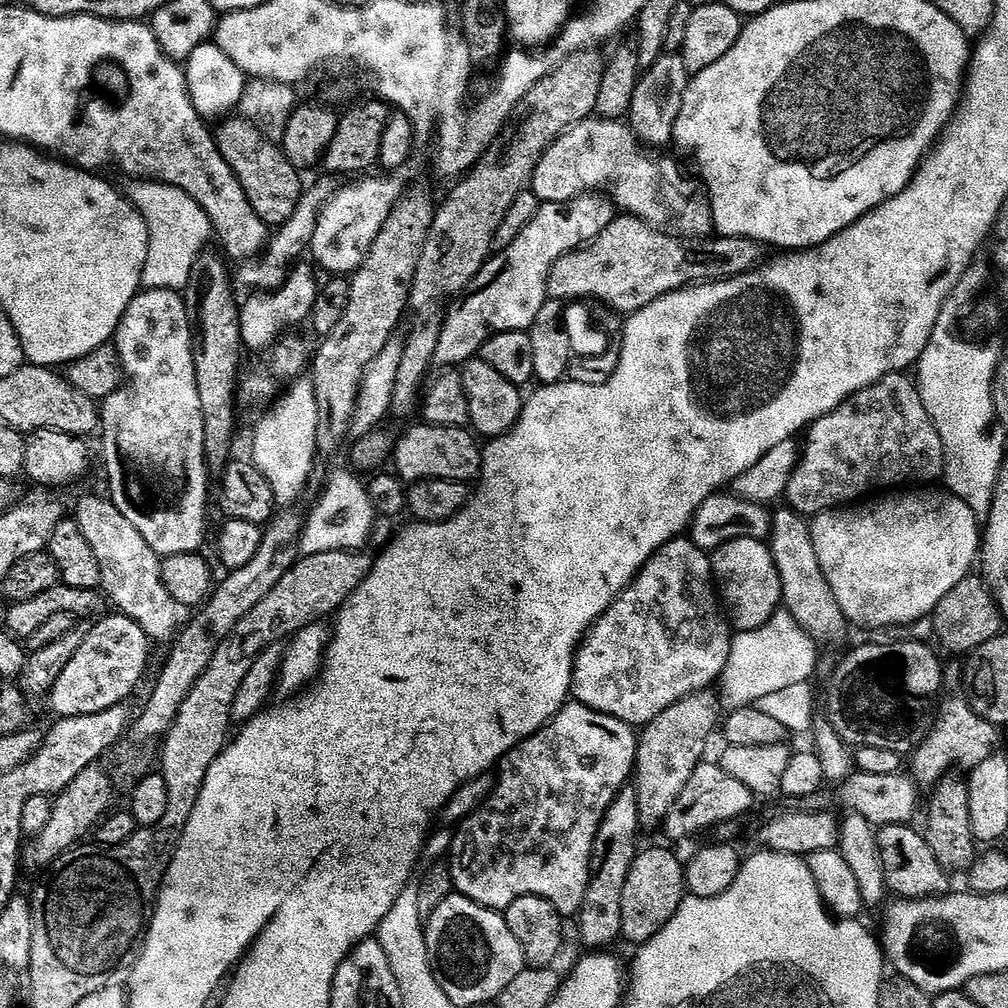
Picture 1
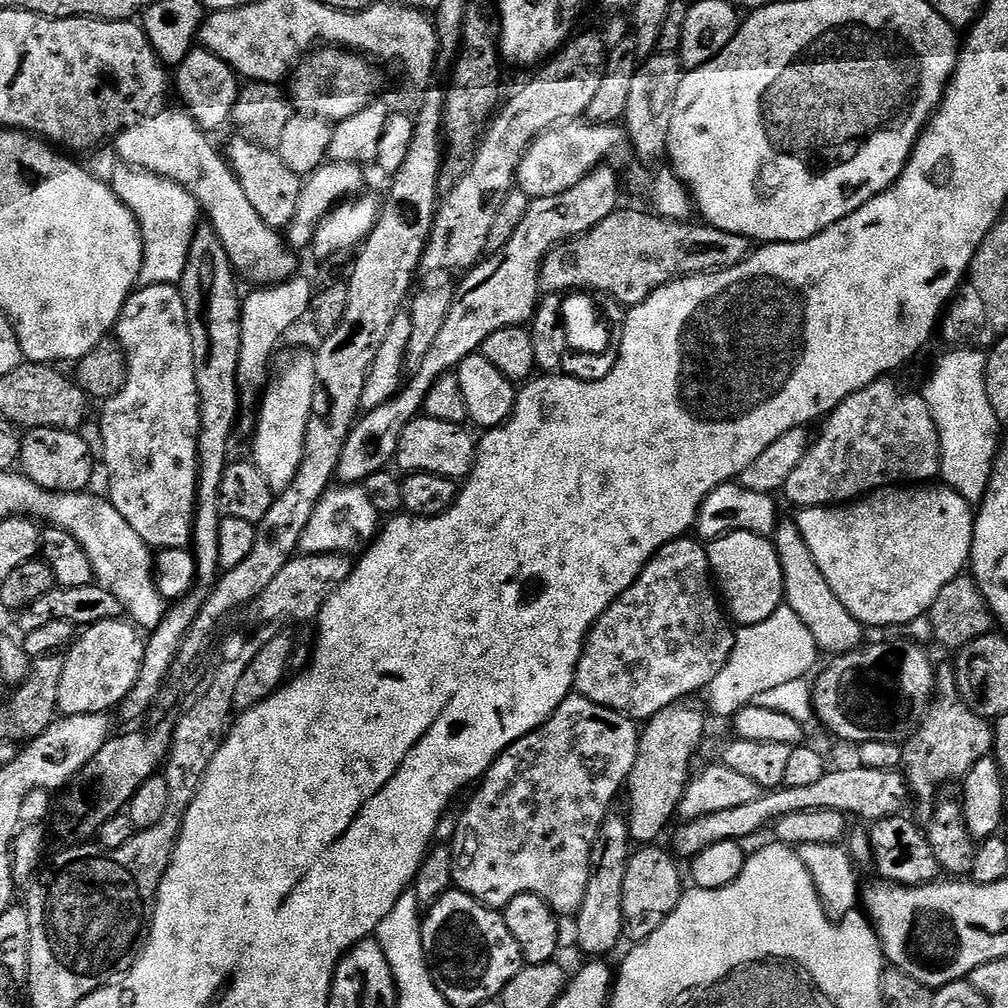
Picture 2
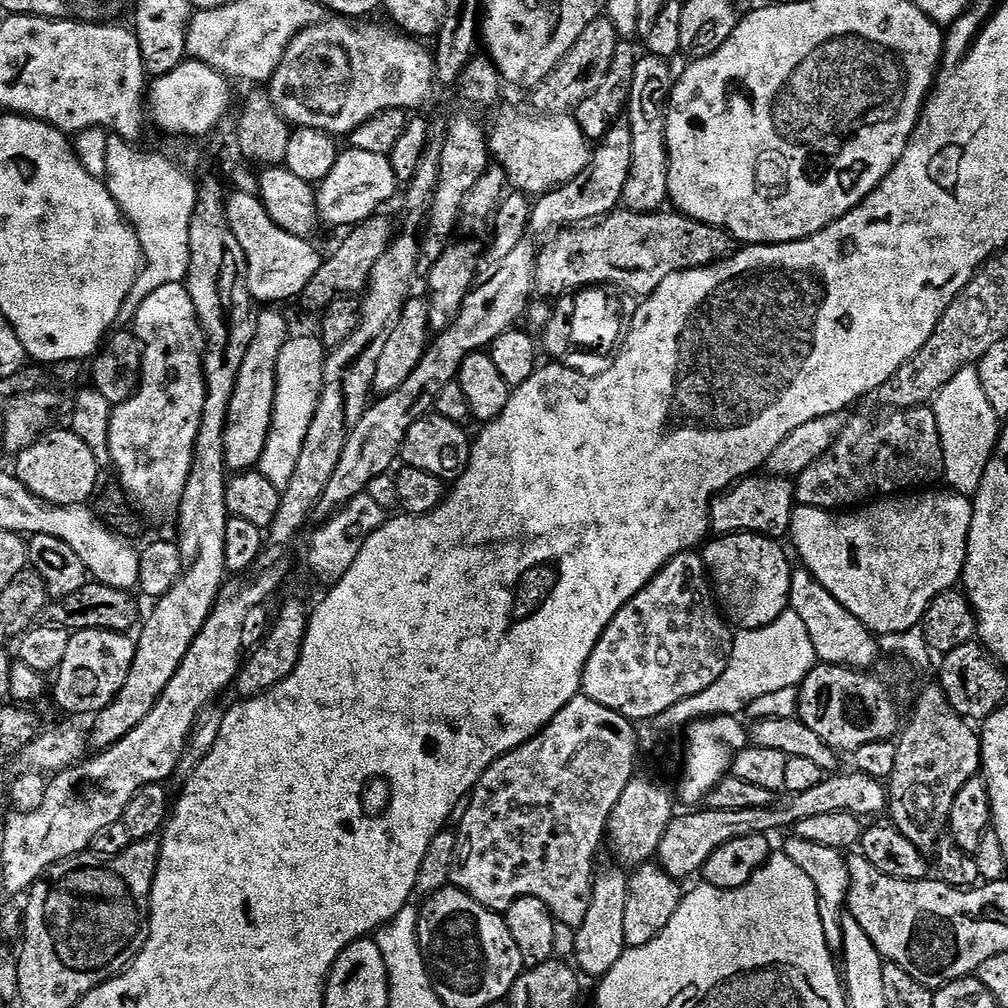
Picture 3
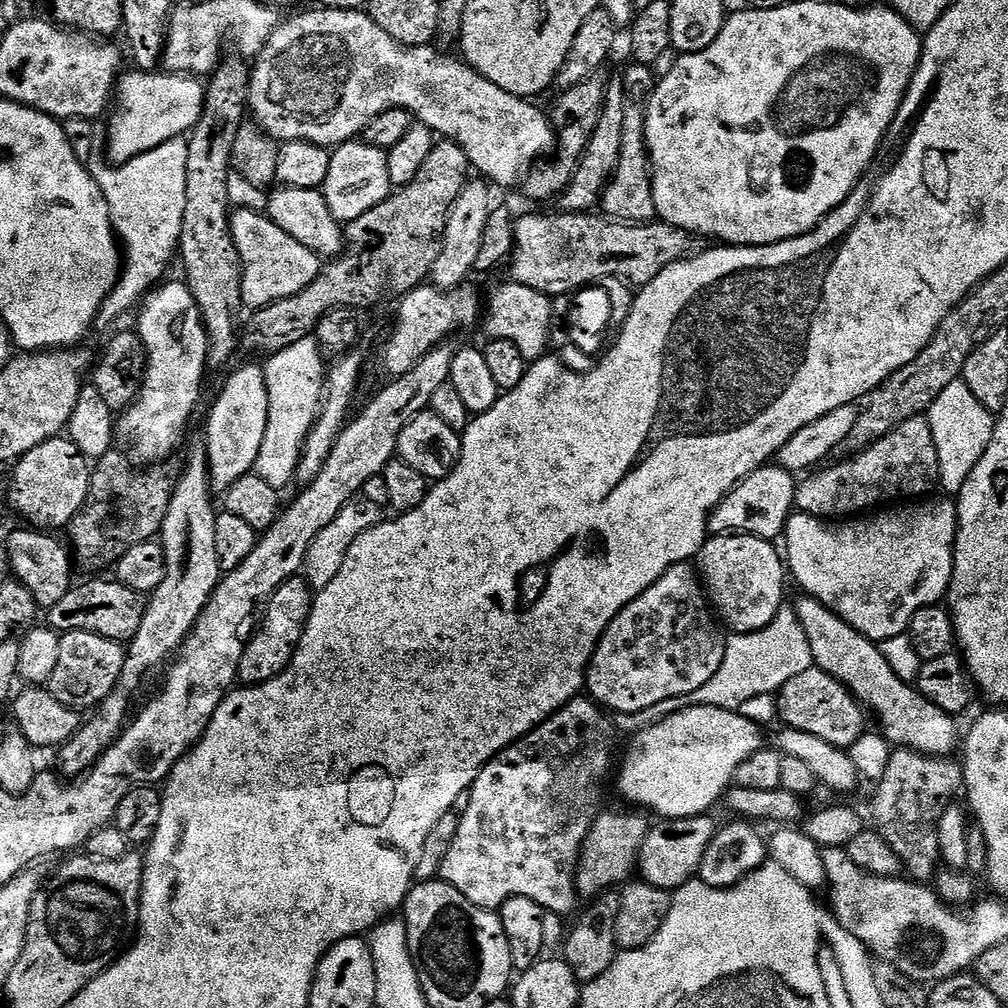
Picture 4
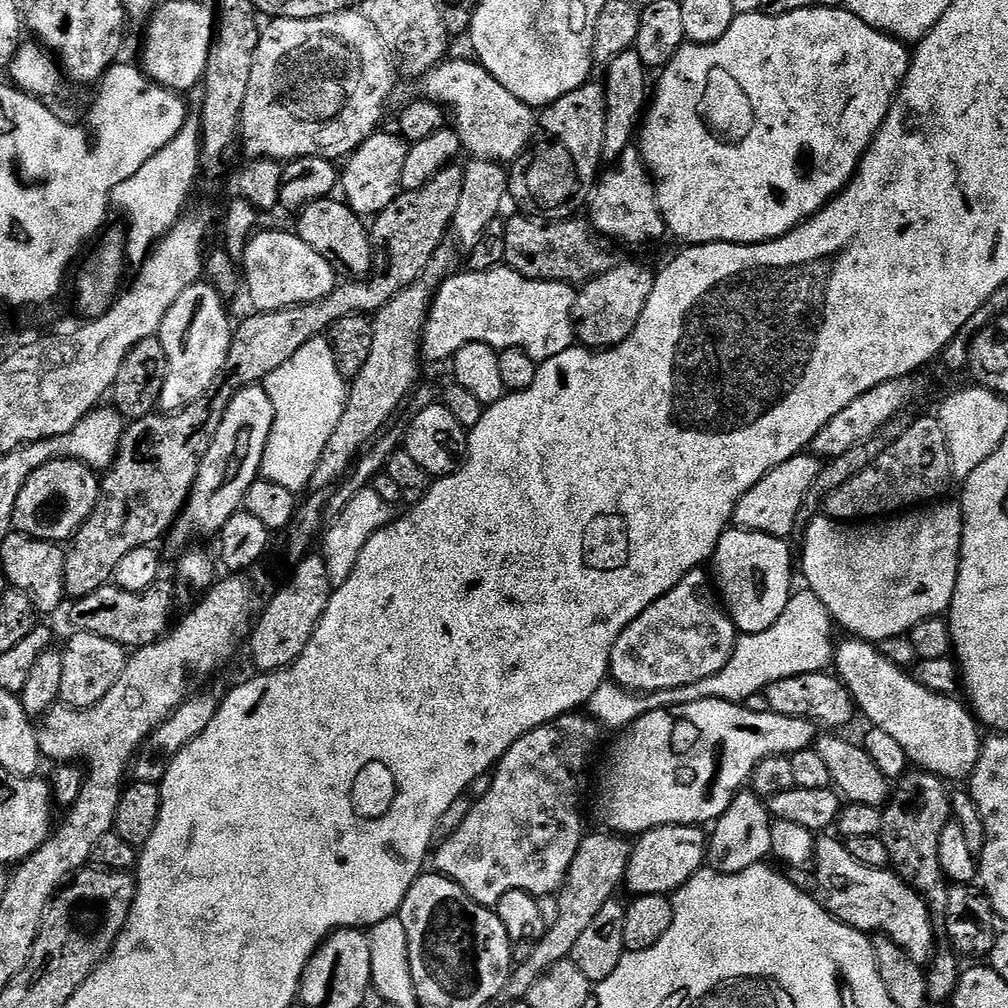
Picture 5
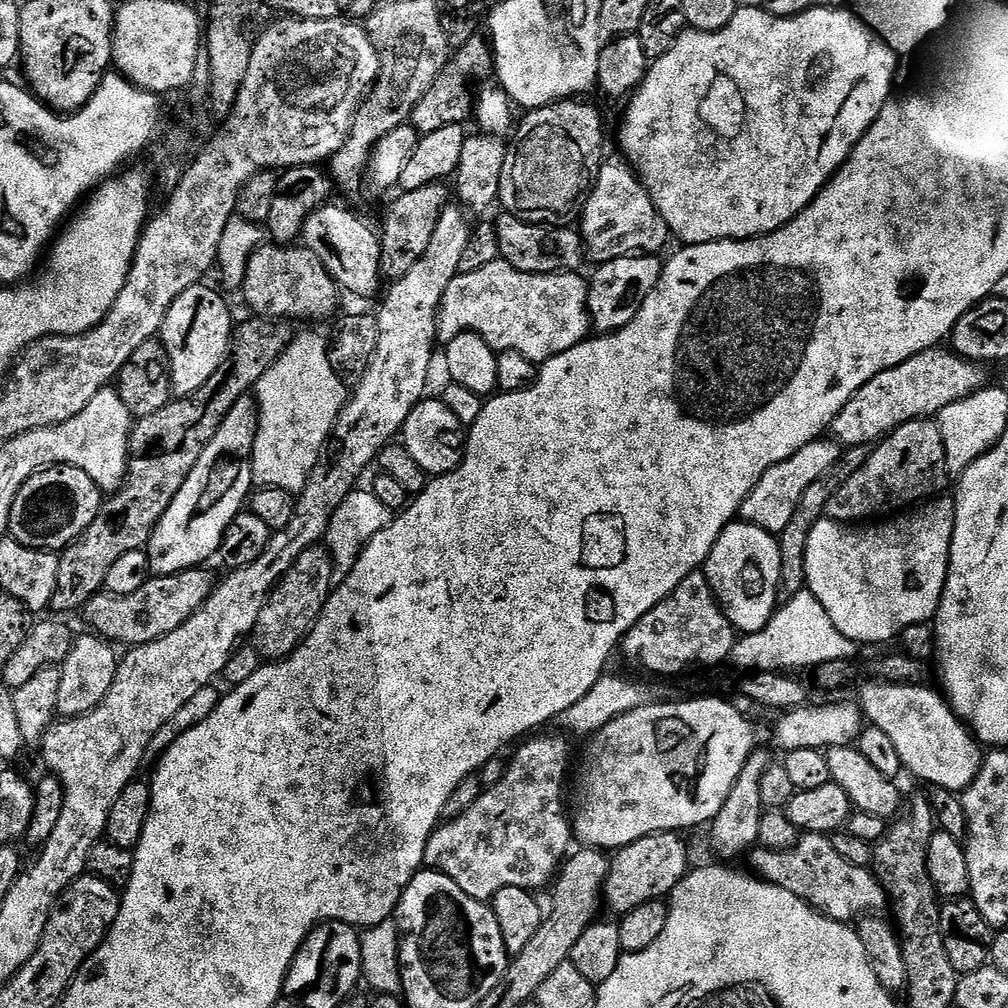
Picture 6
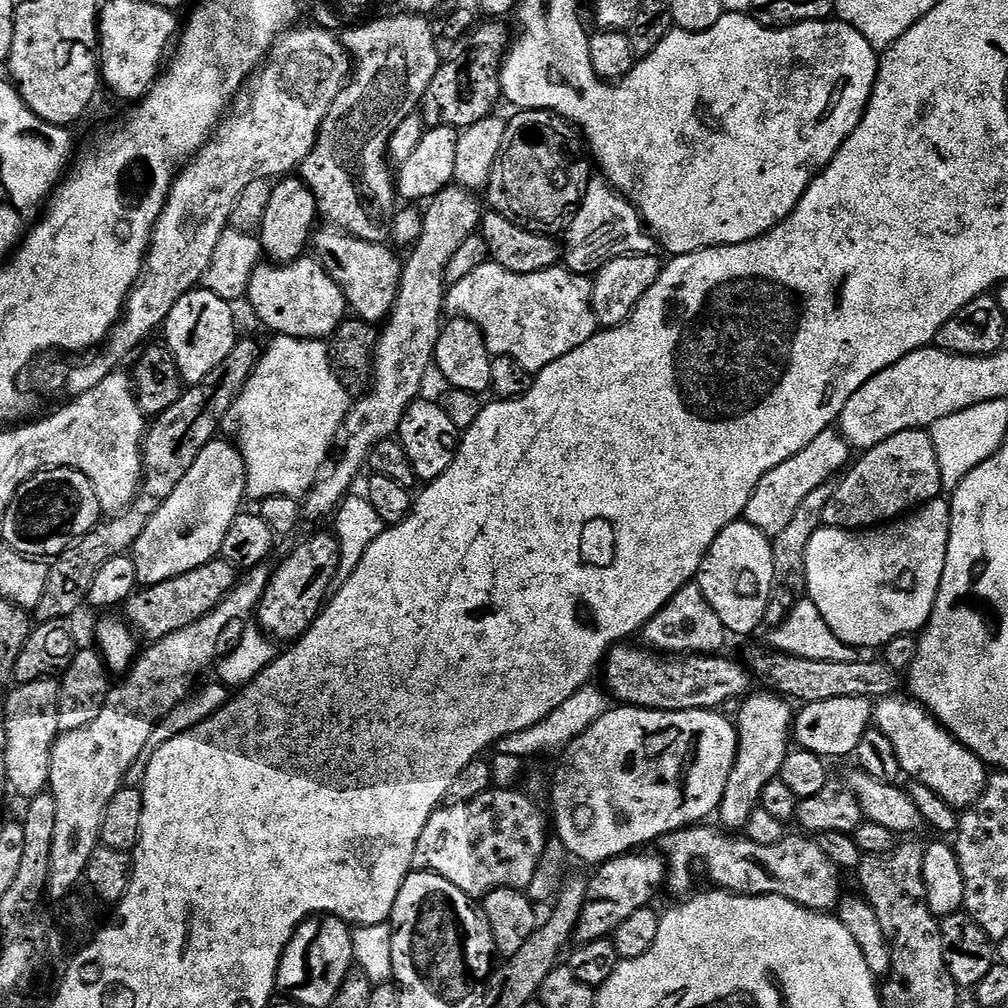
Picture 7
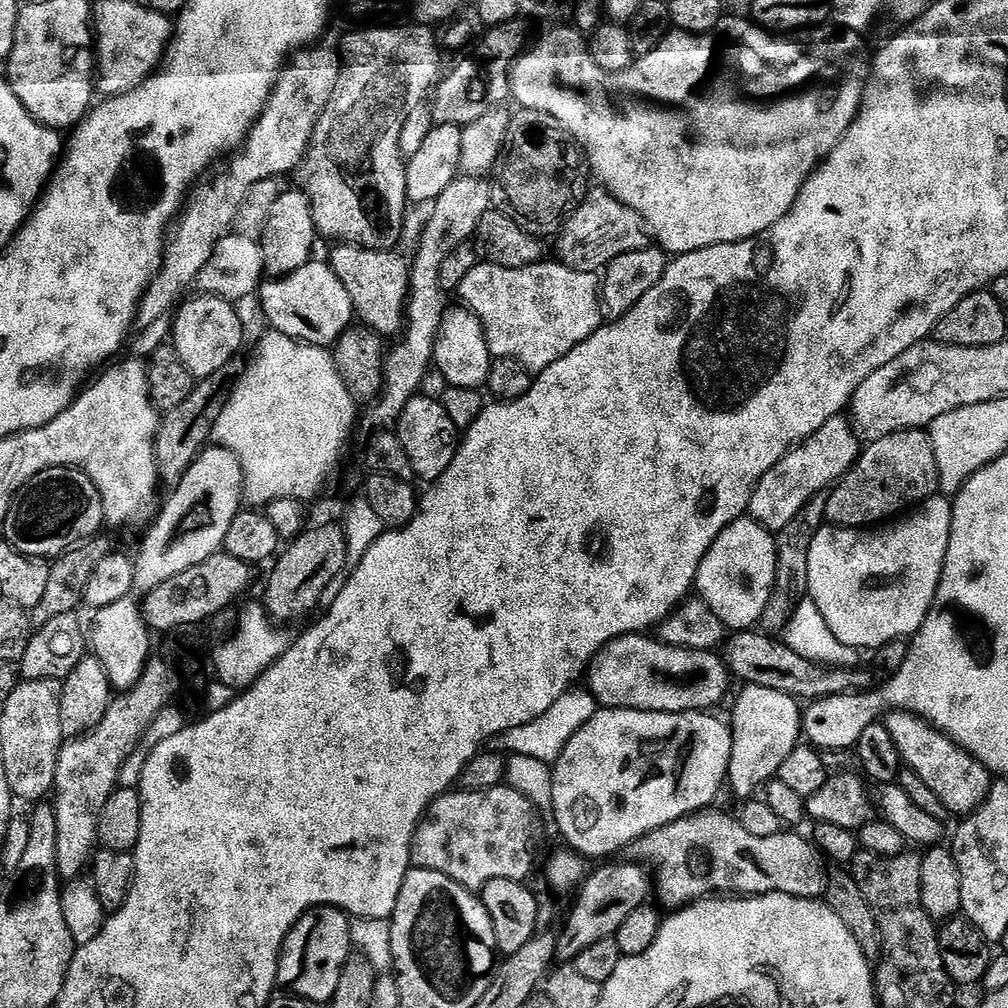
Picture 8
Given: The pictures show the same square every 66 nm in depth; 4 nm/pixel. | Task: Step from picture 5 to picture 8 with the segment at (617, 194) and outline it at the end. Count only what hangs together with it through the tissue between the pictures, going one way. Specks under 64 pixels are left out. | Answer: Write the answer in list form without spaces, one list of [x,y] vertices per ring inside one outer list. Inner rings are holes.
[[[596,186],[565,220],[554,243],[556,252],[560,255],[557,256],[559,263],[565,264],[573,272],[599,273],[607,268],[610,262],[614,262],[614,258],[649,247],[650,233],[638,213]]]

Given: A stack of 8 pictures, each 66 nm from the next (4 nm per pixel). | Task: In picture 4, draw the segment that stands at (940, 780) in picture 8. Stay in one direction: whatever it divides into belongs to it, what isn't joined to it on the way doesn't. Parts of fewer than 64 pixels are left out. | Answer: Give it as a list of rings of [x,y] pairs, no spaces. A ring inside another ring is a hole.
[[[807,594],[801,597],[800,601],[795,601],[794,607],[808,634],[815,667],[842,681],[861,704],[871,709],[874,716],[876,711],[881,724],[879,727],[883,735],[887,736],[889,744],[912,748],[915,752],[925,752],[929,756],[951,757],[955,753],[952,751],[955,748],[957,750],[962,740],[962,728],[960,732],[956,725],[957,717],[927,700],[919,687],[903,681],[883,656],[877,641],[854,630],[854,626],[847,624],[821,600]]]

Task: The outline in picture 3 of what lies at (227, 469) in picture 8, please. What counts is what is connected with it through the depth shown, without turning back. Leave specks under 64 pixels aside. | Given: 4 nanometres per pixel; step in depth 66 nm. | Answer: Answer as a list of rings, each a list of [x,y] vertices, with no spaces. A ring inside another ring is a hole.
[[[264,310],[256,316],[256,333],[242,360],[230,400],[224,432],[225,462],[232,472],[253,469],[265,449],[272,425],[274,398],[277,392],[278,354],[290,337],[285,318],[278,310]]]

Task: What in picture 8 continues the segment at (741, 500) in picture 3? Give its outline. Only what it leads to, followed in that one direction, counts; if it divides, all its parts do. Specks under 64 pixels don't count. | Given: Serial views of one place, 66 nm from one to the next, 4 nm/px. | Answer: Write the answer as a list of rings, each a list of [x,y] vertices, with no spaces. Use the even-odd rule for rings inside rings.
[[[843,415],[830,418],[822,430],[801,440],[760,479],[748,504],[751,519],[773,534],[781,532],[814,497],[827,493],[844,479],[862,451],[857,429],[844,419]]]

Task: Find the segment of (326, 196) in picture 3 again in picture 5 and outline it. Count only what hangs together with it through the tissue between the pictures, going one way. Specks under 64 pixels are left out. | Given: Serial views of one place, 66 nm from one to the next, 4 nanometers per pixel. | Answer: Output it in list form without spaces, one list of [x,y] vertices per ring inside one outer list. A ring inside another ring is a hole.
[[[380,130],[372,133],[353,149],[340,174],[340,188],[344,190],[345,201],[360,216],[373,216],[389,205],[399,187],[402,165],[410,147],[402,136],[383,132]]]

